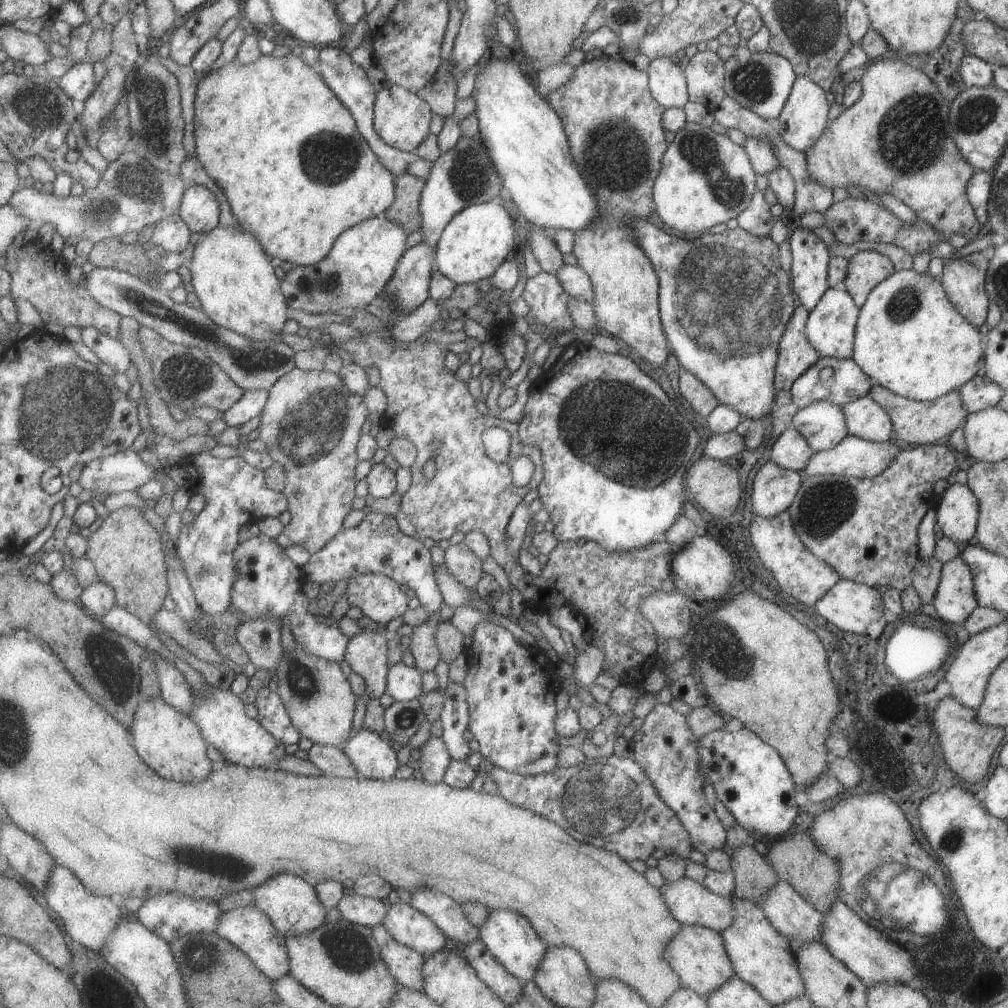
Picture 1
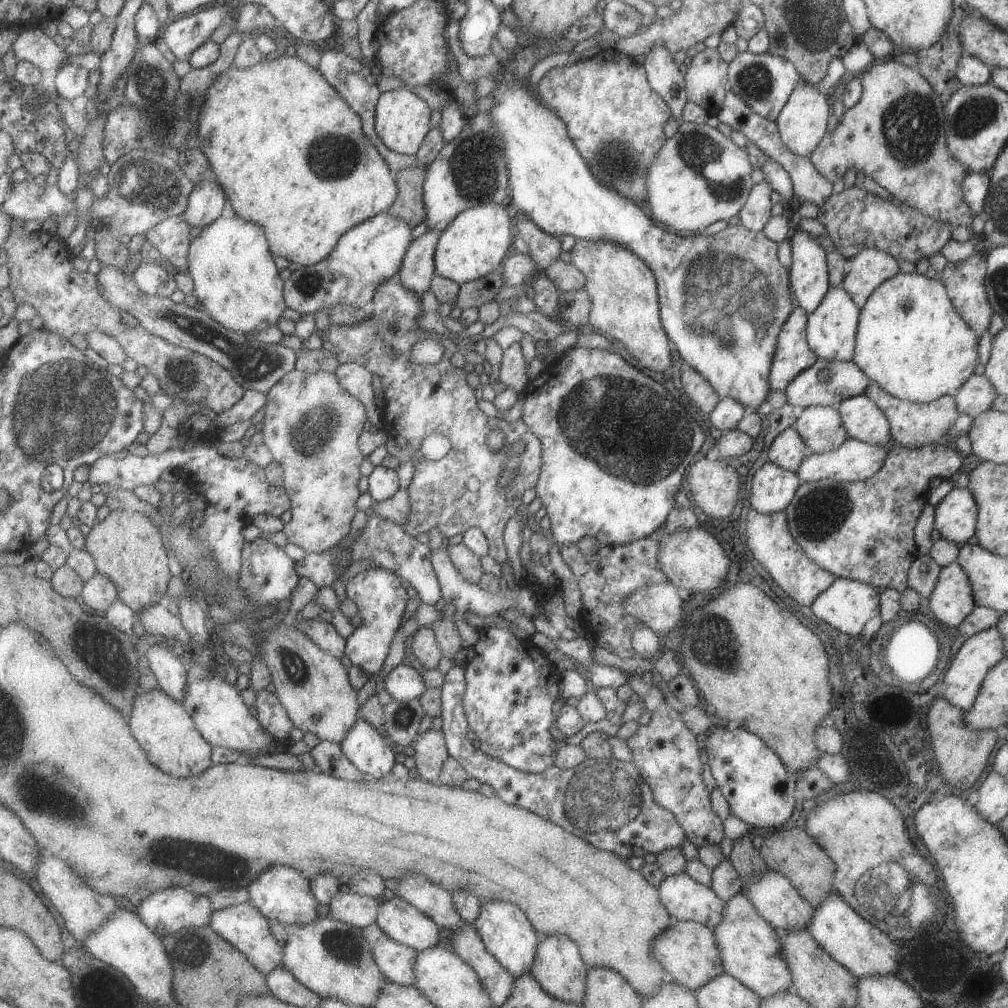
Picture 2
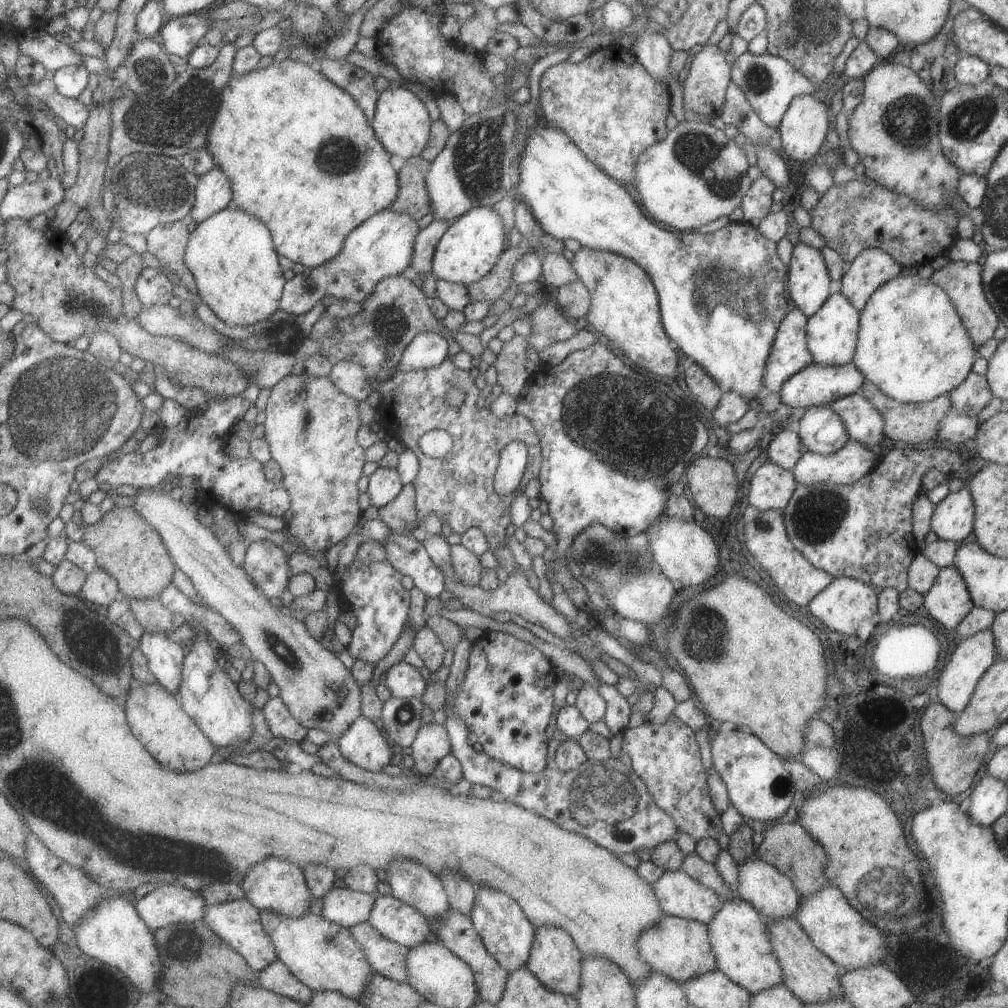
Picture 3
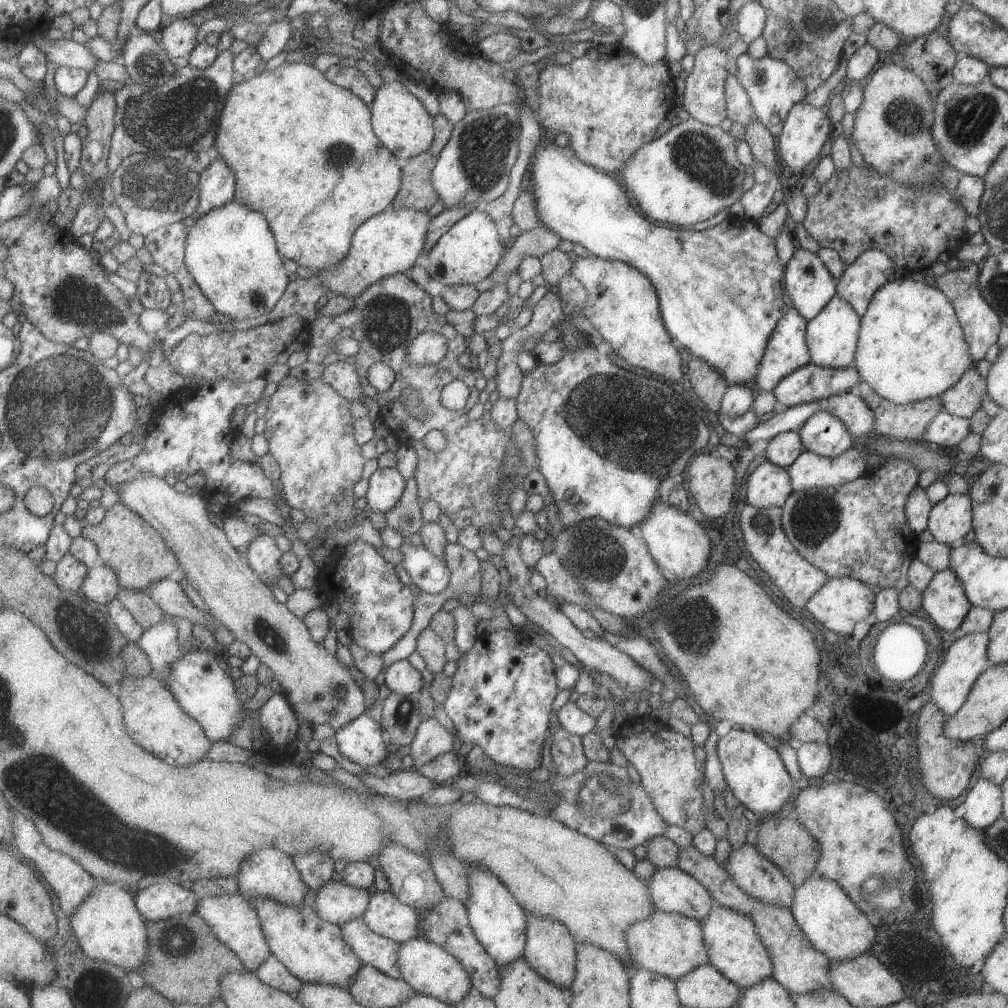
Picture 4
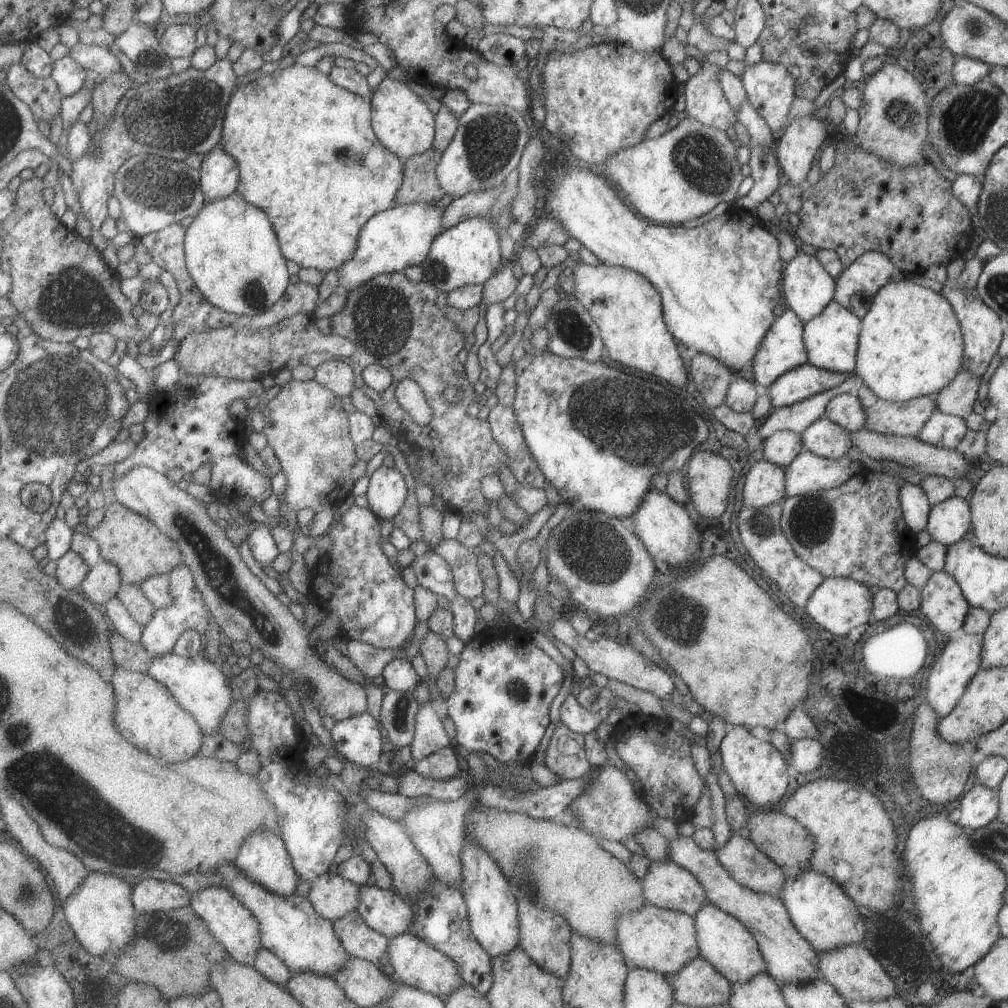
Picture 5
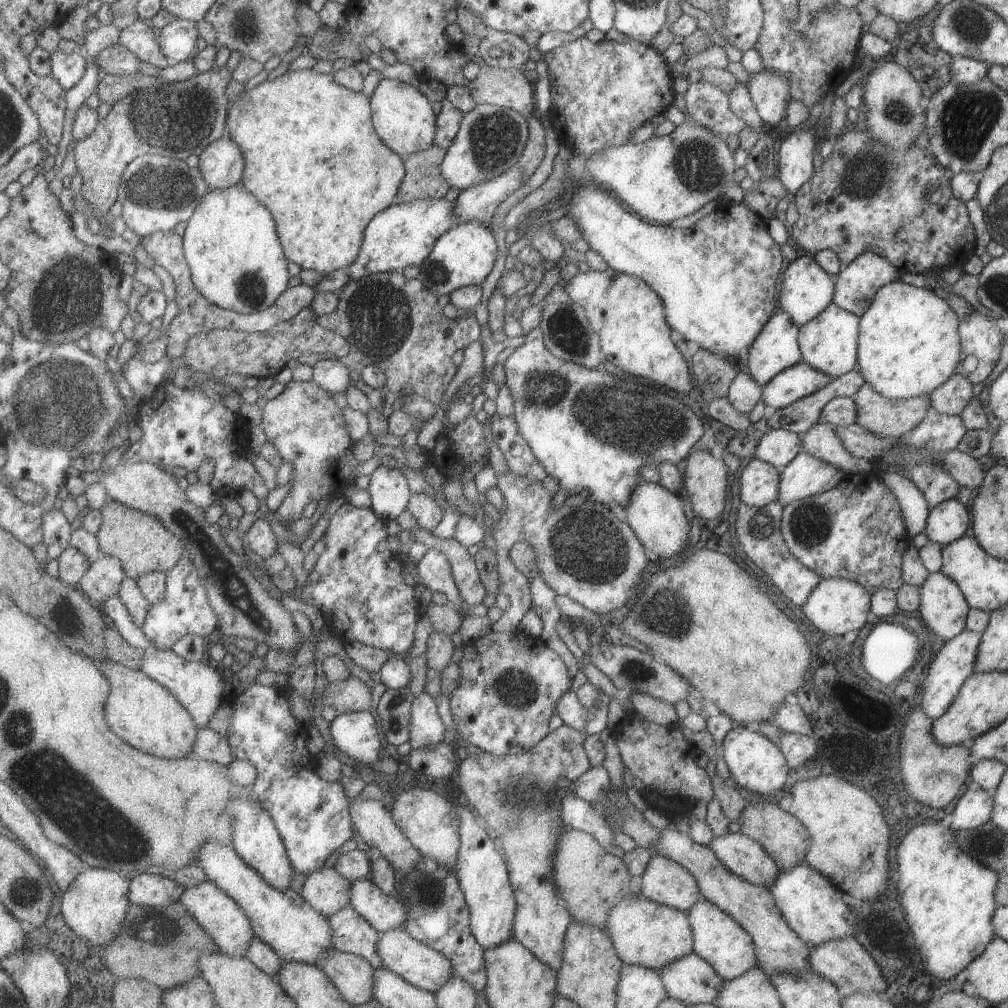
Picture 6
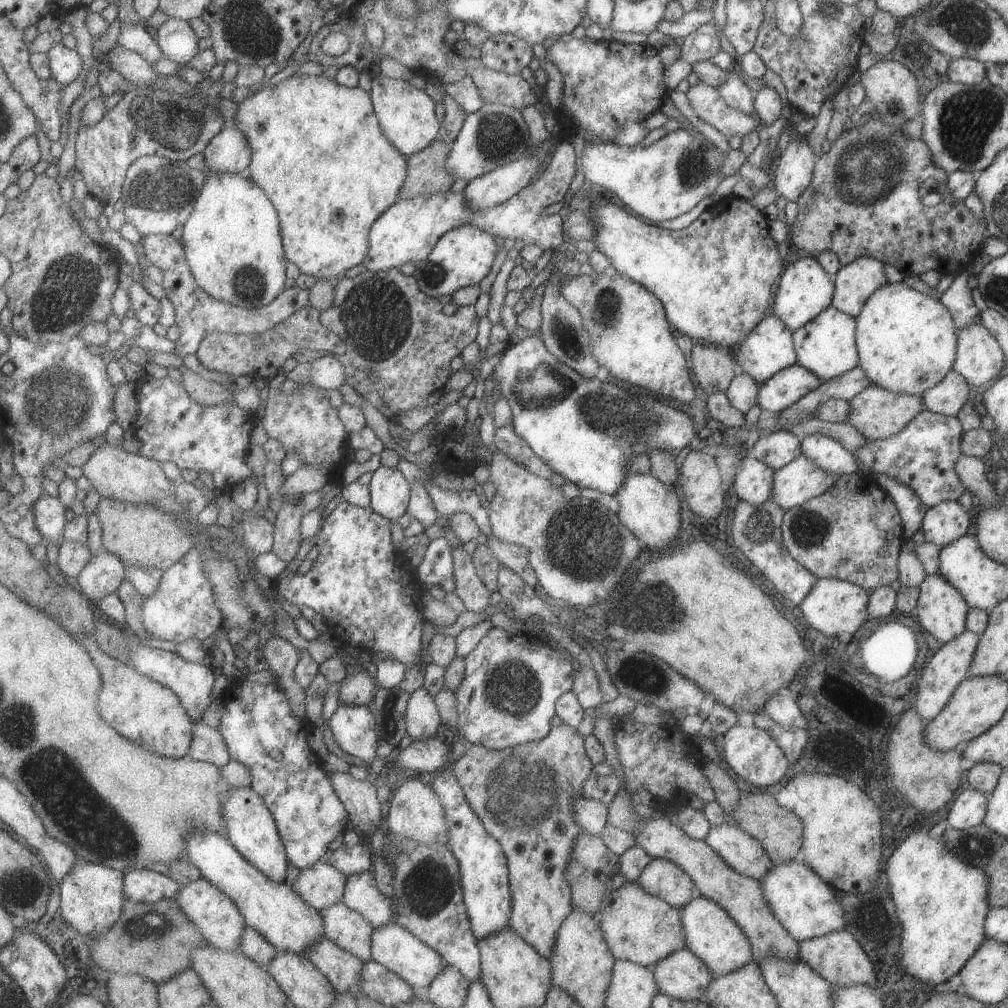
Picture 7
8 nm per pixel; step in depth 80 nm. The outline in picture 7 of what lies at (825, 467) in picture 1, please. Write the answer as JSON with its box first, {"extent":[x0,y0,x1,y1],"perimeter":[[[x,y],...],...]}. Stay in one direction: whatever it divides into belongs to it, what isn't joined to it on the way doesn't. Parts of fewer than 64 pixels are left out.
{"extent":[770,454,837,510],"perimeter":[[[803,454],[785,466],[775,469],[772,477],[770,500],[783,510],[799,506],[799,503],[819,496],[837,478],[835,474],[824,471]]]}

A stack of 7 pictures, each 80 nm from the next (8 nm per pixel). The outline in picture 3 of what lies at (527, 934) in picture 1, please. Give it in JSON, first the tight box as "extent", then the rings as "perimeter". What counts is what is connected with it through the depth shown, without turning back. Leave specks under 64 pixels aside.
{"extent":[471,886,537,972],"perimeter":[[[478,886],[475,908],[471,912],[475,928],[484,940],[487,950],[503,965],[505,970],[515,972],[523,967],[528,968],[531,951],[534,948],[537,928],[526,911],[515,898],[495,890],[491,886]]]}

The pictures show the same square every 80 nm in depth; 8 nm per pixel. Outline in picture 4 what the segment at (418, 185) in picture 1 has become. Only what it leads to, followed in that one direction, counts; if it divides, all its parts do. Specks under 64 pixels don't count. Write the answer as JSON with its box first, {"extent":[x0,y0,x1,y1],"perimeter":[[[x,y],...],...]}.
{"extent":[392,151,441,212],"perimeter":[[[430,151],[408,160],[402,168],[402,189],[394,200],[392,208],[415,208],[421,212],[428,212],[441,200],[434,182],[437,162],[439,156],[431,154]]]}

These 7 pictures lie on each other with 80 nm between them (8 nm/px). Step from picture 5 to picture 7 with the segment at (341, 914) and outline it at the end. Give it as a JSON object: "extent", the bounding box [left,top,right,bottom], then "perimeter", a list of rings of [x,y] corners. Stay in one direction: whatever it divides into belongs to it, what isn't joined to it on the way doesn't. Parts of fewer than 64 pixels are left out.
{"extent":[292,859,348,911],"perimeter":[[[325,859],[301,870],[292,886],[311,906],[322,911],[344,902],[348,878]]]}

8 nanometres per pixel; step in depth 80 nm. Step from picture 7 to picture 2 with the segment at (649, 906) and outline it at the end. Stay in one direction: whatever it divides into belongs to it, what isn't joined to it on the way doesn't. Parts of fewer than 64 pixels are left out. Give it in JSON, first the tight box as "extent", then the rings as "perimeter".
{"extent":[652,921,725,991],"perimeter":[[[676,921],[652,941],[652,957],[669,974],[671,980],[696,991],[712,978],[725,973],[711,927],[693,921]]]}

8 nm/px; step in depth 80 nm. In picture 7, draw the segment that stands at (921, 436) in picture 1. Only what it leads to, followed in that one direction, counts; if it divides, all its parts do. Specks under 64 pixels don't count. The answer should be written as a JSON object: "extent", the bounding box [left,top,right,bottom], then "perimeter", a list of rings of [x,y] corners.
{"extent":[846,383,923,441],"perimeter":[[[871,383],[864,386],[859,394],[856,394],[848,403],[850,409],[846,422],[853,425],[867,441],[895,436],[910,420],[917,416],[919,411],[923,410],[920,395],[892,393]]]}

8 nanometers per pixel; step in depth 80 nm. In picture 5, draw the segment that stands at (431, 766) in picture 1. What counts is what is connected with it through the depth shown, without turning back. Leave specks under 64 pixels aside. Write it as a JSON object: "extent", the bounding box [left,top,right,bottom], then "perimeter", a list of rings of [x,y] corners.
{"extent":[411,701,456,762],"perimeter":[[[433,701],[421,704],[417,712],[415,739],[411,745],[414,762],[423,760],[447,746],[456,746],[454,740],[449,738],[441,717]]]}

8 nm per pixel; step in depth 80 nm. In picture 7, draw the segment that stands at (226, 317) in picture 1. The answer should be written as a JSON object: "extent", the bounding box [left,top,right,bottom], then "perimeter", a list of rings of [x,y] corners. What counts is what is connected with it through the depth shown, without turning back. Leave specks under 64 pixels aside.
{"extent":[181,171,290,310],"perimeter":[[[207,171],[206,175],[206,186],[195,203],[192,216],[184,224],[181,238],[194,277],[207,294],[224,303],[249,310],[270,305],[287,288],[287,264],[290,262],[284,247],[278,210],[268,194],[251,178],[216,171]]]}

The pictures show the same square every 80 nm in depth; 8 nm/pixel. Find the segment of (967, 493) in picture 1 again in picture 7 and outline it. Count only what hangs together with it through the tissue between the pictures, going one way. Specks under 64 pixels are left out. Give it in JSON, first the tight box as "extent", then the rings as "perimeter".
{"extent":[921,501,971,547],"perimeter":[[[941,501],[929,507],[921,523],[924,540],[940,547],[953,542],[967,532],[971,513],[958,501]]]}

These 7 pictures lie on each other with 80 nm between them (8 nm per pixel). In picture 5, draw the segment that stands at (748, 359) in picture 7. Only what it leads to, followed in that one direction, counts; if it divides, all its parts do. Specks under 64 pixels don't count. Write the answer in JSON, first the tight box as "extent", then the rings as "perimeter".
{"extent":[751,308,807,390],"perimeter":[[[784,308],[783,314],[776,317],[774,322],[771,322],[769,330],[765,332],[763,340],[759,342],[757,350],[755,350],[755,356],[751,360],[753,367],[753,381],[762,390],[766,390],[767,386],[777,378],[792,370],[801,364],[807,363],[807,354],[805,348],[803,348],[803,340],[801,340],[803,331],[803,323],[799,318],[796,318],[795,314],[791,310]]]}

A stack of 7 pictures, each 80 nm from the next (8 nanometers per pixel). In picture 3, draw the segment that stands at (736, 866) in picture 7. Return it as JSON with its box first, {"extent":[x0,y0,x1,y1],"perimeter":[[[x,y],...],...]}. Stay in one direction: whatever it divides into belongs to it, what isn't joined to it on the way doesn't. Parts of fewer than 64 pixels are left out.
{"extent":[737,858,799,920],"perimeter":[[[751,858],[745,862],[737,862],[737,894],[738,896],[747,901],[759,914],[771,920],[777,918],[791,918],[795,919],[797,914],[797,906],[799,906],[798,892],[795,890],[792,882],[771,864],[762,859]]]}

